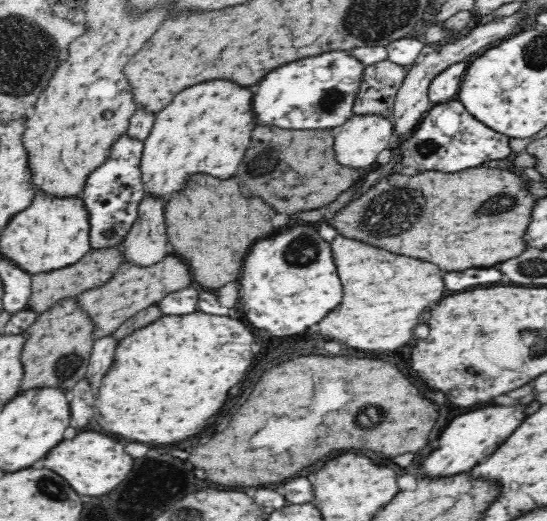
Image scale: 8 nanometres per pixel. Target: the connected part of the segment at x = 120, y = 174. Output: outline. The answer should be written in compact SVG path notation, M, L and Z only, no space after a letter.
M123 133L109 149L109 157L101 167L93 170L79 194L88 209L90 221L90 244L93 249L111 247L123 243L131 225L137 219L137 205L145 195L142 183L141 160L144 141L133 139Z

